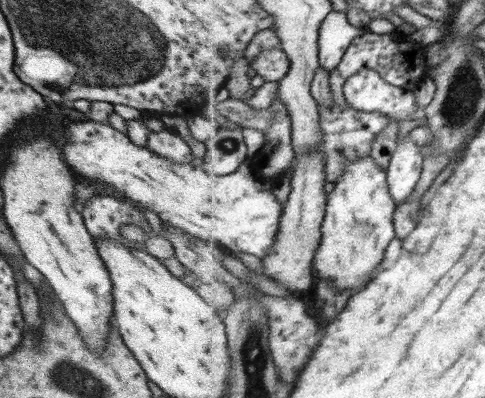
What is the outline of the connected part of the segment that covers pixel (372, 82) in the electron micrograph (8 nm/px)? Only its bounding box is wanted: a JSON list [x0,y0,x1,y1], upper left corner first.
[344,68,417,125]

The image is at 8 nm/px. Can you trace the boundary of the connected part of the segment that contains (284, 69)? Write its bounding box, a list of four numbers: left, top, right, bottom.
[251,47,291,82]

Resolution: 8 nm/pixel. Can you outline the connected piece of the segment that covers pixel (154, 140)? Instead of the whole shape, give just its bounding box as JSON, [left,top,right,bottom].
[147,129,196,164]

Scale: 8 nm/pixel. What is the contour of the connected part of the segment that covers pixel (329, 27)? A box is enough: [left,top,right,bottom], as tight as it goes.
[320,11,366,72]

